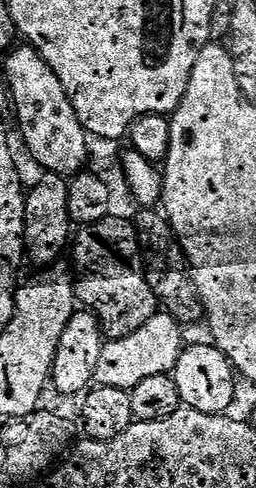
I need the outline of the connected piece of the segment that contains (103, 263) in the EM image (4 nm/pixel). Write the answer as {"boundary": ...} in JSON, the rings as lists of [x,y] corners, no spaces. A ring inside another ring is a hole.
{"boundary":[[[112,216],[100,222],[94,222],[91,226],[84,226],[74,239],[73,254],[74,250],[78,301],[94,308],[100,316],[103,328],[111,338],[124,338],[137,332],[137,328],[149,324],[149,320],[153,320],[153,316],[160,313],[161,299],[153,282],[147,279],[147,270],[143,267],[145,246],[134,221],[126,222],[123,218]]]}

